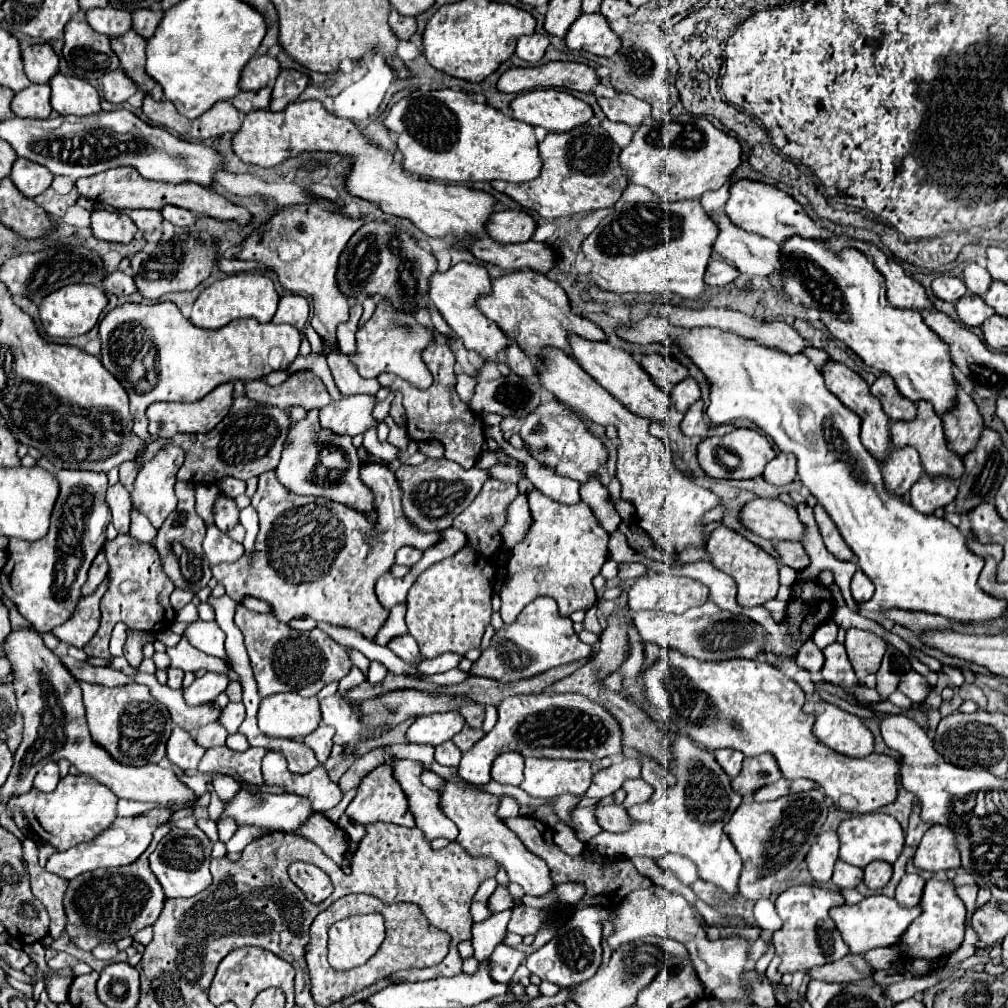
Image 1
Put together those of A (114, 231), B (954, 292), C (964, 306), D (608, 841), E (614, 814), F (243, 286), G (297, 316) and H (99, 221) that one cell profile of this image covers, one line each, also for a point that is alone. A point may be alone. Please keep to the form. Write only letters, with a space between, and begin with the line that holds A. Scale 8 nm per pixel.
A H
B
C
D
E
F
G

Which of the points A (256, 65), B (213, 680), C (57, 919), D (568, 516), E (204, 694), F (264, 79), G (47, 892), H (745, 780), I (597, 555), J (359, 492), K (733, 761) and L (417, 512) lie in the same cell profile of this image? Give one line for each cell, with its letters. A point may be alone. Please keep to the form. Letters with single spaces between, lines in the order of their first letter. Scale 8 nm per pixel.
A F
B E
C G
D I
H
J
K
L

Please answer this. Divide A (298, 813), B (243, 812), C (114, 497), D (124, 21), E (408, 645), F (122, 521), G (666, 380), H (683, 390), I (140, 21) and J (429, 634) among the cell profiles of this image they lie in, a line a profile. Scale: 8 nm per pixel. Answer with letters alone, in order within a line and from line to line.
A B
C F
D
E
G
H
I
J

